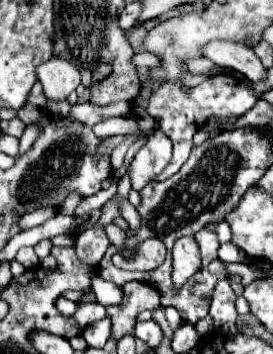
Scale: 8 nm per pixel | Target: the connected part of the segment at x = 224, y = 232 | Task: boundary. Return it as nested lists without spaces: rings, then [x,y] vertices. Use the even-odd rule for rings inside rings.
[[[221,221],[221,223],[209,223],[207,229],[213,229],[217,233],[217,237],[219,237],[221,243],[229,243],[231,241],[231,229],[229,229],[229,225],[225,221]]]

